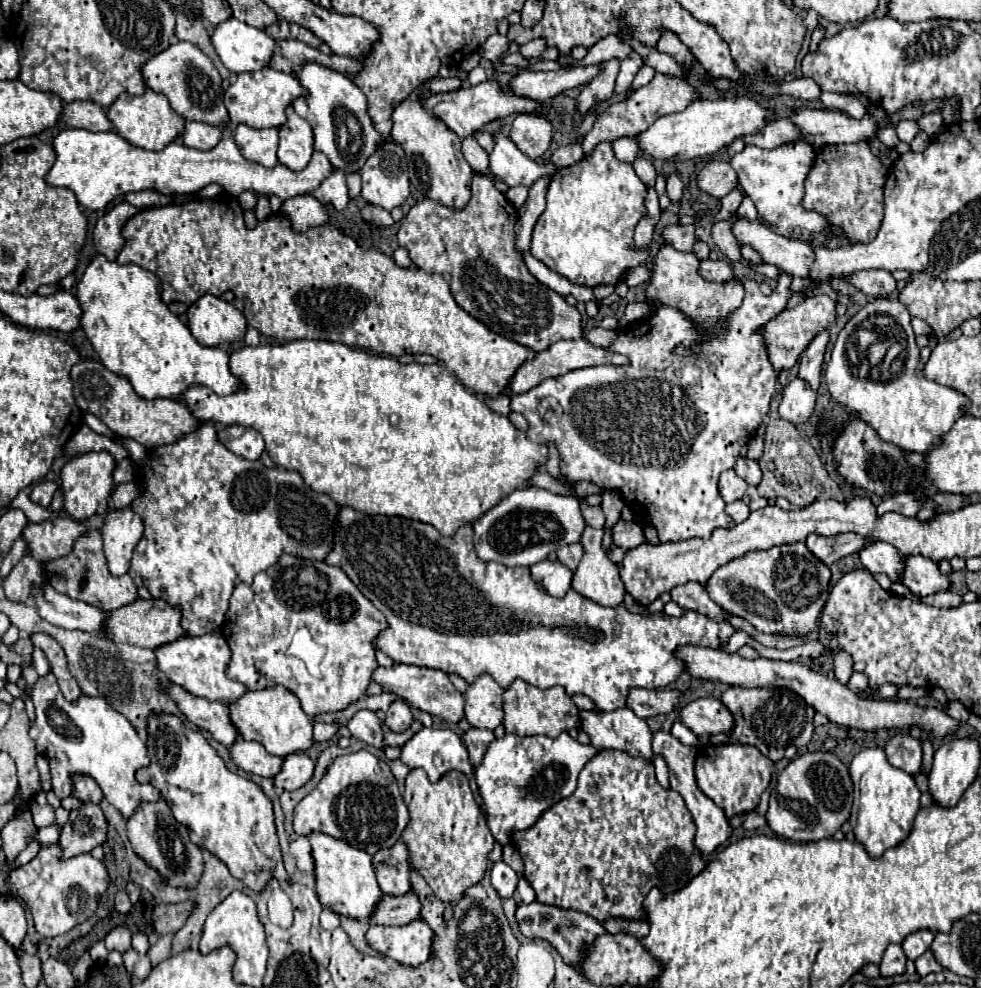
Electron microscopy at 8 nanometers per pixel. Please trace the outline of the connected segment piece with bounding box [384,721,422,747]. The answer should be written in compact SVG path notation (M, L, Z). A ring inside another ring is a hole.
M416 721L406 733L392 733L392 731L388 731L386 725L384 725L384 737L386 737L386 743L388 743L390 747L402 747L414 733L418 733L420 727L422 727L422 725Z

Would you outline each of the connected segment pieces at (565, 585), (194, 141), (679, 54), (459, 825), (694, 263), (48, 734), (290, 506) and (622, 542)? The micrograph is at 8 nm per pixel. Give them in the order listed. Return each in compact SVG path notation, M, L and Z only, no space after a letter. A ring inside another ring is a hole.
M540 561L530 567L532 579L540 583L540 587L552 595L552 597L562 597L572 583L572 571L564 567L560 561Z
M188 121L182 139L184 139L184 145L188 145L188 147L208 151L208 149L216 147L216 143L220 143L222 129L208 125L208 123L200 123L200 121Z
M664 31L658 45L656 45L658 51L664 51L666 55L672 55L676 59L676 63L688 63L688 67L692 67L692 53L690 49L670 31Z
M412 769L406 777L404 803L410 811L410 825L402 833L402 841L406 843L406 847L410 851L412 867L426 879L426 883L432 887L434 895L440 901L456 903L456 899L464 897L468 887L482 881L482 877L488 869L488 853L494 849L494 837L488 831L486 819L474 801L466 775L458 773L458 771L450 771L438 783L430 783L424 769Z
M664 245L656 259L654 269L650 277L650 285L646 289L646 295L650 297L654 307L678 307L684 311L686 317L696 321L702 327L710 327L718 319L726 319L726 315L742 305L744 289L738 283L712 283L698 275L698 257L694 253L680 253L672 245Z
M52 671L46 677L38 677L30 689L30 699L36 709L30 737L34 739L38 753L50 761L52 791L56 797L70 797L74 783L72 779L76 775L88 775L100 785L104 799L108 799L126 817L134 813L138 803L160 799L160 793L150 783L138 783L134 777L136 769L150 763L144 741L138 737L128 719L120 715L106 699L82 693L76 703L66 701Z
M210 423L172 445L148 451L140 495L130 507L142 517L144 535L134 549L128 575L136 585L146 585L154 599L178 605L182 609L182 627L188 635L204 635L218 629L224 623L234 587L252 583L254 575L276 565L282 553L324 561L328 551L332 551L340 513L336 501L308 489L300 473L284 467L268 469L262 461L248 461L228 451L216 439L216 429Z
M618 521L614 527L612 527L612 539L614 539L614 545L618 547L624 547L624 549L632 549L632 547L638 547L640 543L644 543L644 531L638 523L634 521Z

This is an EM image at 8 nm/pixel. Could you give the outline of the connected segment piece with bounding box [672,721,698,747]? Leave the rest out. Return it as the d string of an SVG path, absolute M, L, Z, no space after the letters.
M676 721L674 725L672 725L672 735L676 737L676 739L680 739L684 745L690 745L690 747L694 747L696 745L696 735L688 729L688 727L684 727L680 721Z

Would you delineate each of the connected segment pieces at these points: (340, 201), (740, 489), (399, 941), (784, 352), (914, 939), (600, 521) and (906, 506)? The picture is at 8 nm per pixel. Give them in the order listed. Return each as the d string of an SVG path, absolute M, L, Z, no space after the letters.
M336 169L332 175L328 175L318 189L312 191L312 195L320 201L320 203L328 203L332 205L336 211L346 209L348 205L348 189L346 189L346 175Z
M728 469L728 471L724 471L724 473L720 475L718 489L720 489L722 499L724 499L726 503L732 503L732 501L744 497L748 485L746 485L744 479L740 479L740 477L734 473L734 469Z
M422 919L402 927L372 925L366 933L366 941L384 957L392 957L410 967L418 967L432 957L432 929Z
M808 295L800 305L792 307L792 309L784 309L782 313L778 313L774 319L770 319L764 325L764 349L768 353L768 361L772 363L774 371L784 371L790 369L798 357L802 355L802 351L808 347L808 343L814 339L816 333L820 333L822 329L830 327L836 319L836 303L828 297L828 295Z
M924 929L924 931L916 931L916 933L908 935L908 937L902 941L902 949L904 949L906 957L914 961L914 959L918 959L924 951L930 949L932 941L934 941L934 933L932 933L932 931L926 931L926 929Z
M580 499L580 509L582 509L582 515L586 519L586 523L594 529L604 529L604 523L606 523L606 517L602 513L602 507L592 507L586 503L586 499Z
M904 493L904 495L894 495L894 497L890 497L890 499L884 499L884 501L878 505L878 515L884 515L884 513L888 513L888 511L900 511L900 515L914 517L920 507L922 507L922 503L916 501L912 493Z

